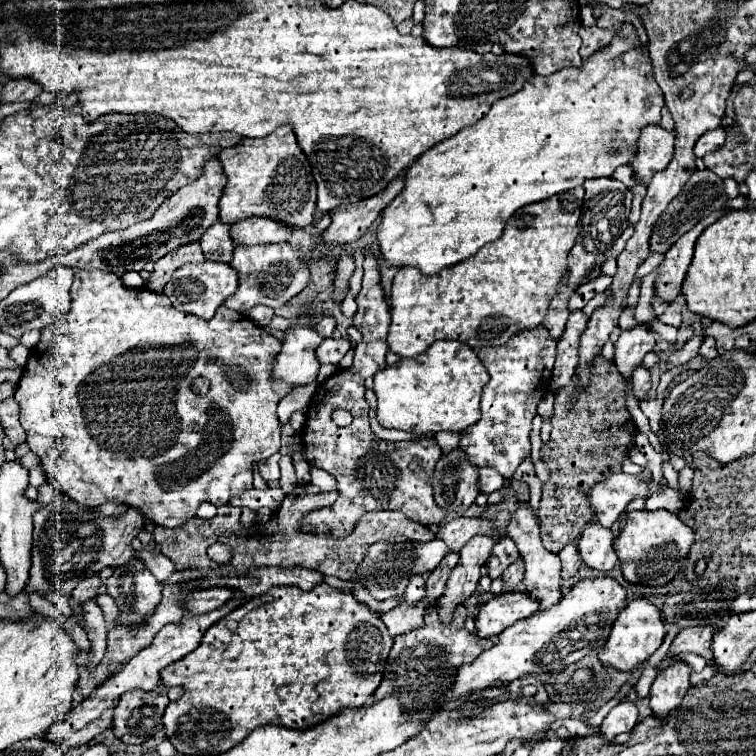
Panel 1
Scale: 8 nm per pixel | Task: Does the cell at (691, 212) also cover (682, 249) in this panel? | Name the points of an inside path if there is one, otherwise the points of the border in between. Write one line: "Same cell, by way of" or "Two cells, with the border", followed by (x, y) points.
Two cells, with the border (665, 254), (684, 233), (693, 229), (702, 219), (709, 217), (712, 213), (726, 210)

